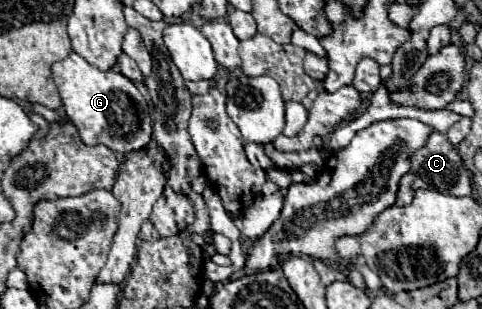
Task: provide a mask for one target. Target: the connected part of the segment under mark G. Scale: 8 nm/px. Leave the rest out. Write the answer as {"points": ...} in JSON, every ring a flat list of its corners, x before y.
{"points":[[69,53,67,59,57,61,51,71,65,115,77,127,85,145,105,145,113,153,127,155,143,149,151,141,149,107,139,89,125,75,115,71,99,71,77,53]]}

